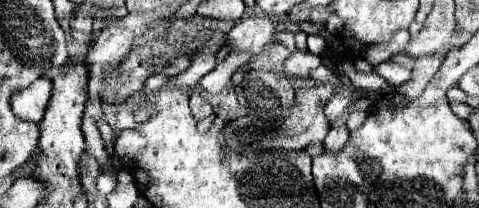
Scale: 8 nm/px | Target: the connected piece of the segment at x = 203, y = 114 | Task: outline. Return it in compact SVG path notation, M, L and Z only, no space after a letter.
M192 90L192 92L190 92L190 110L192 110L192 114L194 114L198 120L208 118L208 116L212 114L212 106L210 106L208 98L206 98L202 92L198 92L198 90Z

